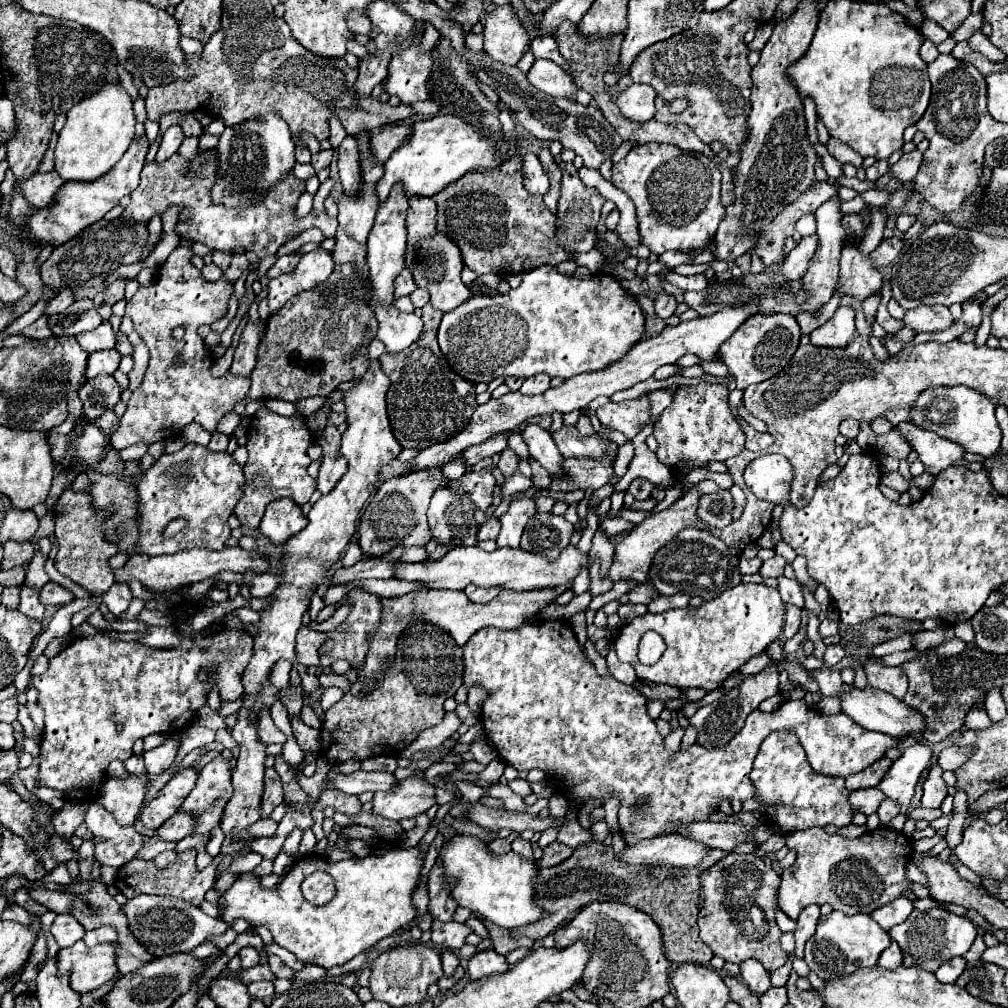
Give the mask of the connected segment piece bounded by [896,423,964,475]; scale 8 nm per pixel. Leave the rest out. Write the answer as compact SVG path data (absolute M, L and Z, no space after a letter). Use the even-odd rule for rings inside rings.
M900 423L896 429L912 447L912 451L918 453L918 459L932 475L938 475L940 471L944 471L946 467L954 465L964 457L960 447L948 443L948 439L940 439L936 433L926 431L914 423Z

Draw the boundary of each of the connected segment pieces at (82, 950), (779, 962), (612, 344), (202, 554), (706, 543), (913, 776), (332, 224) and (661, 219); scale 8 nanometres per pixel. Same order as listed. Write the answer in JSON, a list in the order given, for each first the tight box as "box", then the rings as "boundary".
[{"box":[58,941,116,993],"boundary":[[[82,941],[74,943],[70,949],[58,951],[58,975],[70,975],[70,987],[78,993],[88,993],[104,985],[114,977],[116,943],[104,943],[96,947],[86,947]]]},{"box":[698,853,788,971],"boundary":[[[730,853],[716,867],[704,871],[702,877],[702,909],[698,917],[700,939],[712,947],[714,955],[742,963],[748,957],[758,959],[766,971],[774,971],[788,961],[786,951],[780,947],[782,931],[776,925],[776,893],[780,875],[754,855]]]},{"box":[438,267,646,383],"boundary":[[[538,267],[536,271],[528,271],[524,273],[524,281],[520,283],[518,289],[510,289],[508,293],[504,295],[474,295],[470,297],[468,301],[464,301],[462,305],[458,305],[456,309],[444,313],[442,317],[442,323],[440,323],[440,329],[438,329],[438,341],[440,341],[440,349],[446,357],[446,361],[450,363],[452,371],[456,375],[460,375],[462,379],[470,381],[470,383],[490,383],[492,379],[496,377],[532,377],[532,375],[538,375],[538,373],[546,373],[550,377],[562,377],[562,379],[570,379],[574,375],[580,375],[580,373],[590,373],[590,371],[602,371],[604,367],[616,363],[618,359],[622,359],[642,337],[644,337],[644,329],[646,329],[646,319],[644,319],[644,313],[642,309],[638,307],[638,303],[634,301],[634,297],[630,293],[626,293],[620,283],[612,277],[612,275],[592,275],[592,277],[586,277],[586,279],[576,279],[576,277],[566,277],[566,275],[560,275],[554,267]]]},{"box":[114,547,268,591],"boundary":[[[226,547],[220,551],[210,551],[210,549],[184,549],[176,555],[134,555],[126,563],[126,567],[116,569],[114,575],[118,581],[130,581],[138,579],[144,587],[156,589],[156,591],[168,591],[168,589],[178,589],[184,585],[192,585],[198,581],[204,581],[208,577],[214,577],[222,571],[234,571],[234,573],[244,573],[252,571],[254,575],[262,575],[268,571],[268,561],[258,553],[258,551],[244,551],[242,547]]]},{"box":[648,529,742,601],"boundary":[[[682,529],[674,541],[668,541],[662,551],[654,557],[654,563],[650,565],[648,577],[652,579],[654,587],[662,595],[676,595],[686,593],[690,597],[702,597],[704,601],[712,601],[718,595],[722,595],[724,589],[732,589],[742,583],[742,575],[738,569],[738,555],[728,557],[728,547],[724,541],[714,537],[710,531],[702,529]]]},{"box":[878,743,932,813],"boundary":[[[912,743],[902,751],[900,759],[892,763],[884,779],[878,783],[878,789],[900,805],[900,813],[906,813],[920,773],[932,763],[932,747],[926,743]]]},{"box":[122,149,338,259],"boundary":[[[216,149],[198,151],[196,159],[188,161],[180,153],[174,153],[164,163],[144,163],[142,179],[136,191],[132,191],[132,203],[122,211],[122,217],[134,219],[138,223],[148,223],[154,215],[164,215],[168,207],[176,205],[182,211],[190,211],[188,219],[176,223],[176,233],[192,243],[204,243],[212,251],[228,251],[232,255],[254,251],[260,259],[266,255],[274,255],[288,239],[300,235],[302,231],[316,227],[324,233],[324,237],[333,238],[338,226],[337,218],[328,217],[326,213],[314,215],[308,213],[304,217],[296,217],[296,201],[306,191],[306,183],[294,173],[286,173],[276,185],[266,189],[258,201],[252,201],[252,207],[246,209],[226,209],[224,205],[214,205],[210,199],[210,189],[216,183],[218,159]]]},{"box":[612,143,726,255],"boundary":[[[644,143],[630,149],[624,157],[624,163],[618,161],[612,165],[612,185],[622,189],[636,207],[638,233],[640,243],[648,245],[652,253],[662,255],[664,251],[692,251],[706,249],[716,235],[720,221],[726,215],[726,209],[720,203],[720,169],[712,159],[704,159],[704,155],[692,155],[688,151],[680,151],[672,145],[662,143]]]}]

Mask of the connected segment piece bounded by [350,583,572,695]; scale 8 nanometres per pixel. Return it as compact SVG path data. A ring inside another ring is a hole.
M572 583L560 585L560 587L550 587L550 589L540 589L540 591L522 591L522 593L500 591L486 605L468 603L468 599L462 591L428 591L428 593L420 591L420 593L408 593L402 597L394 597L394 599L382 599L382 607L384 607L382 609L382 621L380 621L376 633L372 635L370 651L366 655L366 665L358 671L360 673L358 681L350 687L350 693L358 695L364 685L368 685L370 689L376 687L376 679L380 679L380 671L388 663L392 663L392 655L396 653L396 641L398 641L400 633L404 631L406 623L412 623L416 619L440 623L440 627L450 631L450 635L456 639L456 643L460 647L464 647L466 641L470 639L470 635L474 635L478 629L484 629L484 627L516 629L516 627L524 625L528 621L528 617L538 615L544 607L548 607L552 601L556 601L556 597L560 593L564 593L566 589L572 589Z

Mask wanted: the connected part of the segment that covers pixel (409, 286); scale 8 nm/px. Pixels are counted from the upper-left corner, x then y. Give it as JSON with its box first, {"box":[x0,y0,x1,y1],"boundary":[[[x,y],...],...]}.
{"box":[394,269,416,297],"boundary":[[[404,269],[404,271],[396,277],[396,281],[394,281],[394,295],[396,295],[396,297],[404,297],[404,295],[410,295],[412,291],[416,291],[412,273],[410,273],[408,269]]]}

